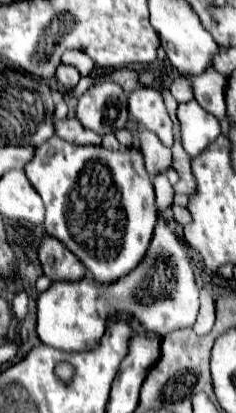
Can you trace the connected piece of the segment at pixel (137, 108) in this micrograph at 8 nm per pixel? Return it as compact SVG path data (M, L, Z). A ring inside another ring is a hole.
M136 88L129 95L129 113L145 129L153 131L167 147L173 145L171 119L167 115L167 108L165 103L163 103L163 97L157 89ZM151 93L157 93L157 95L151 95Z

